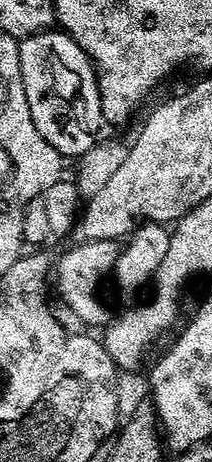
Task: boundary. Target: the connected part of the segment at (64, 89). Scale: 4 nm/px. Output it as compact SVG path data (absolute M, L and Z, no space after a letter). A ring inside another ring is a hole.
M60 29L35 33L20 40L17 48L23 89L27 93L27 105L31 105L31 121L35 121L35 129L39 129L39 133L43 133L45 140L63 157L80 157L87 153L98 144L103 128L101 94L93 60L67 32Z

